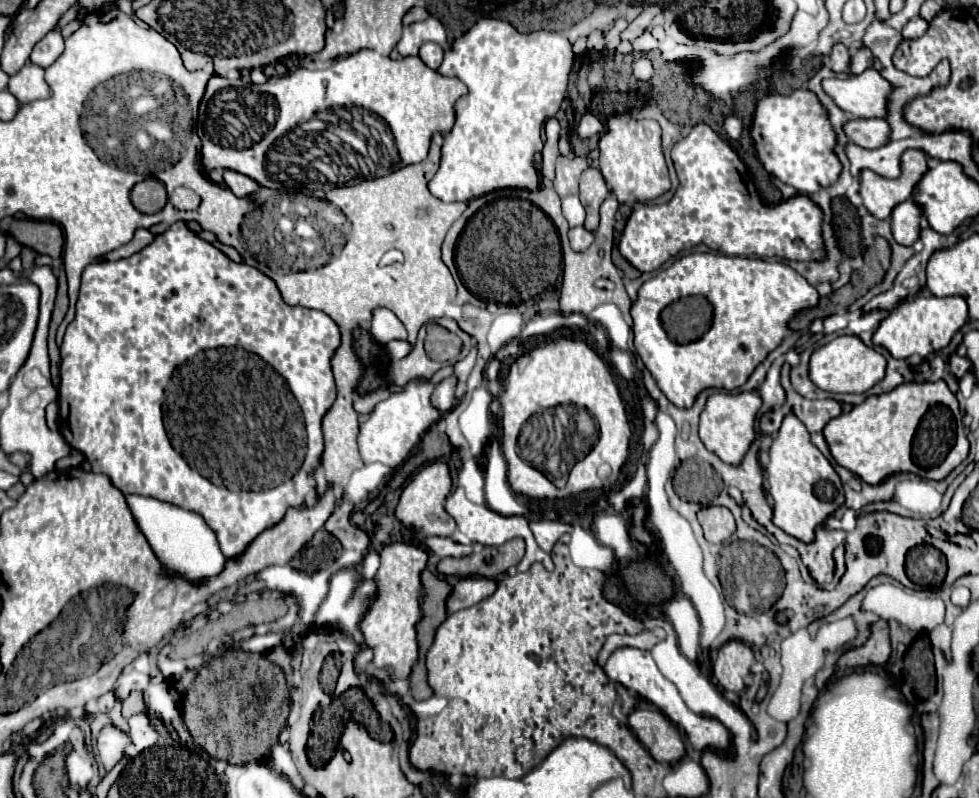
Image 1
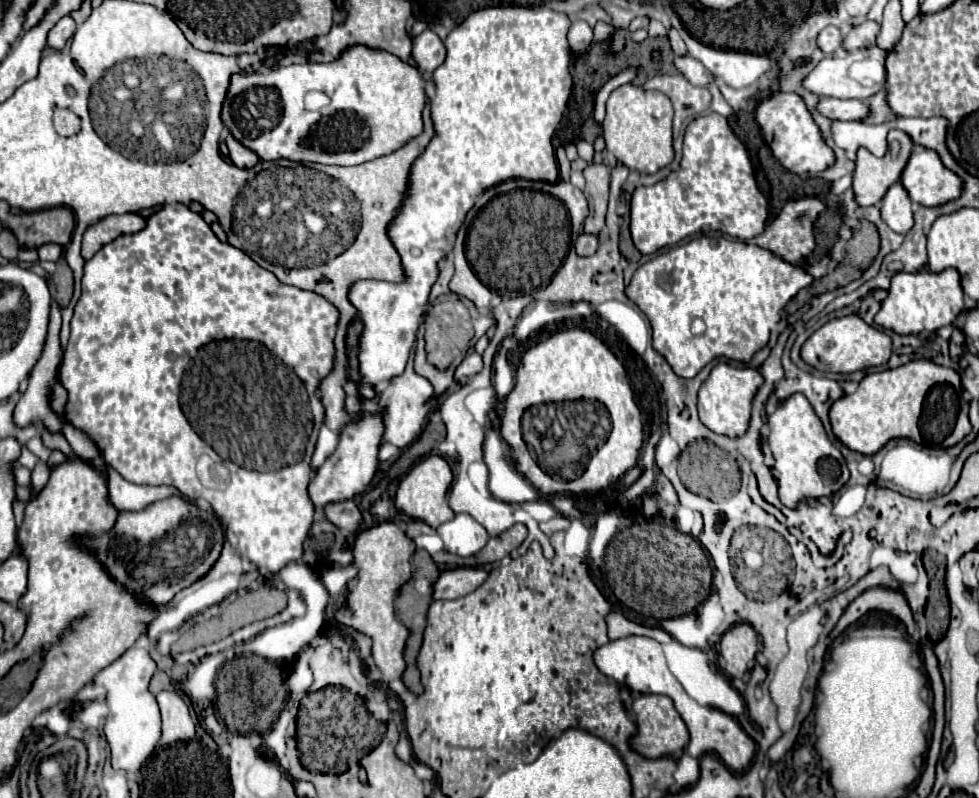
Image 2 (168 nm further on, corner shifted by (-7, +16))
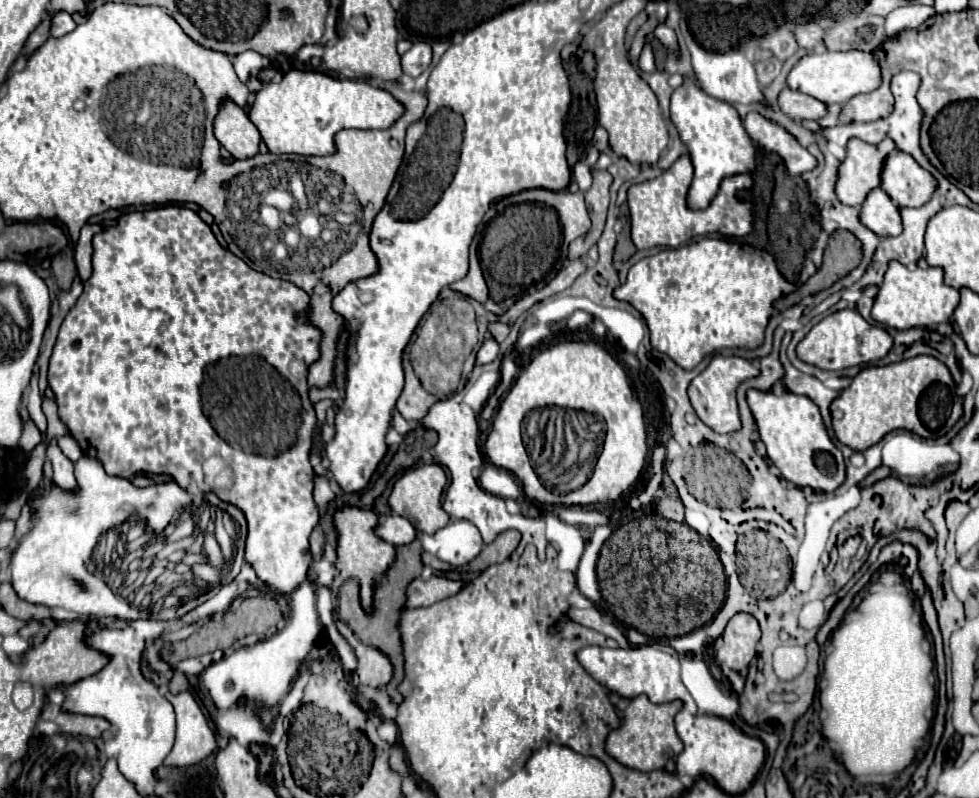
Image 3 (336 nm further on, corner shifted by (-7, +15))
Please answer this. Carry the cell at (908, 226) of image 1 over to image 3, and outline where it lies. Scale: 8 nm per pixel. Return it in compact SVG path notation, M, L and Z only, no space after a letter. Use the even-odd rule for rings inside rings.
M882 187L870 191L870 195L866 197L860 209L860 217L862 223L870 227L874 233L878 233L880 237L900 235L904 229L898 203L892 201Z

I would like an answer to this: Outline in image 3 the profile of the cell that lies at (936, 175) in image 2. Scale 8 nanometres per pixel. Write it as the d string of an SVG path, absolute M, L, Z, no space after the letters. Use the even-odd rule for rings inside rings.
M896 149L894 153L890 153L890 157L886 157L886 169L882 171L882 189L900 207L920 207L920 205L924 205L932 199L932 193L938 189L938 183L936 183L934 175L930 171L922 169L914 161L914 157L910 157L908 153L902 153L900 149Z

